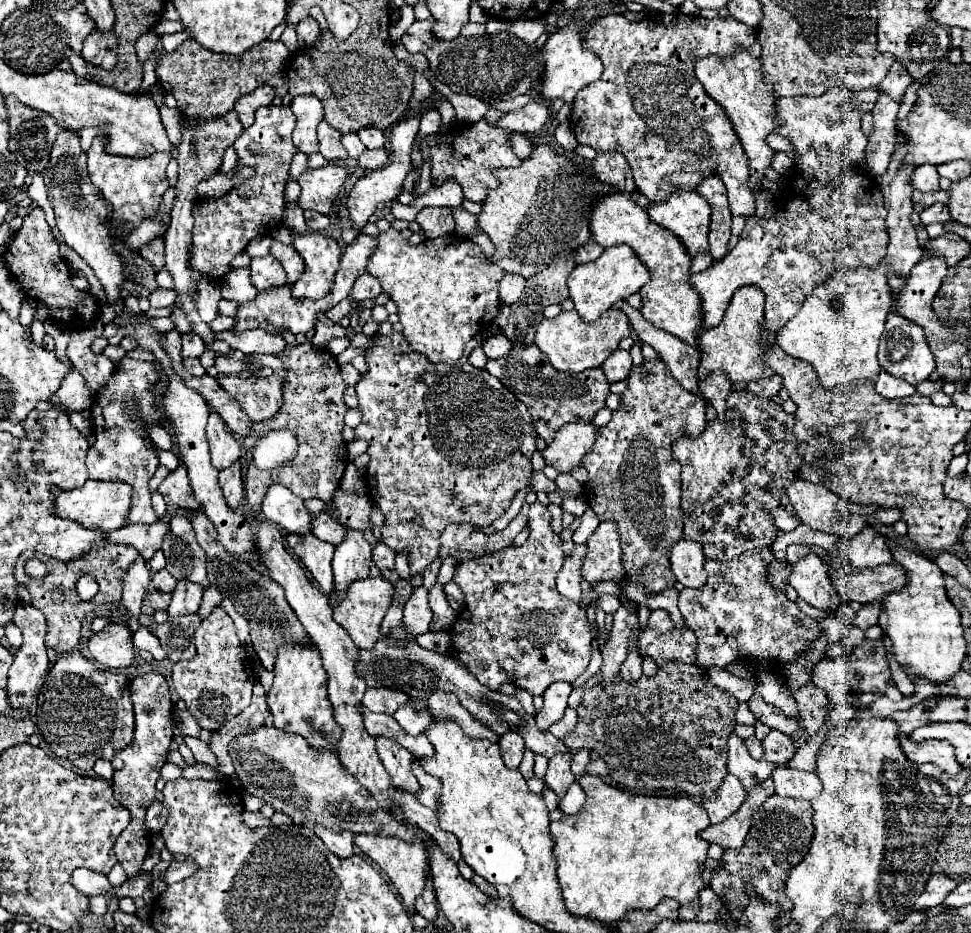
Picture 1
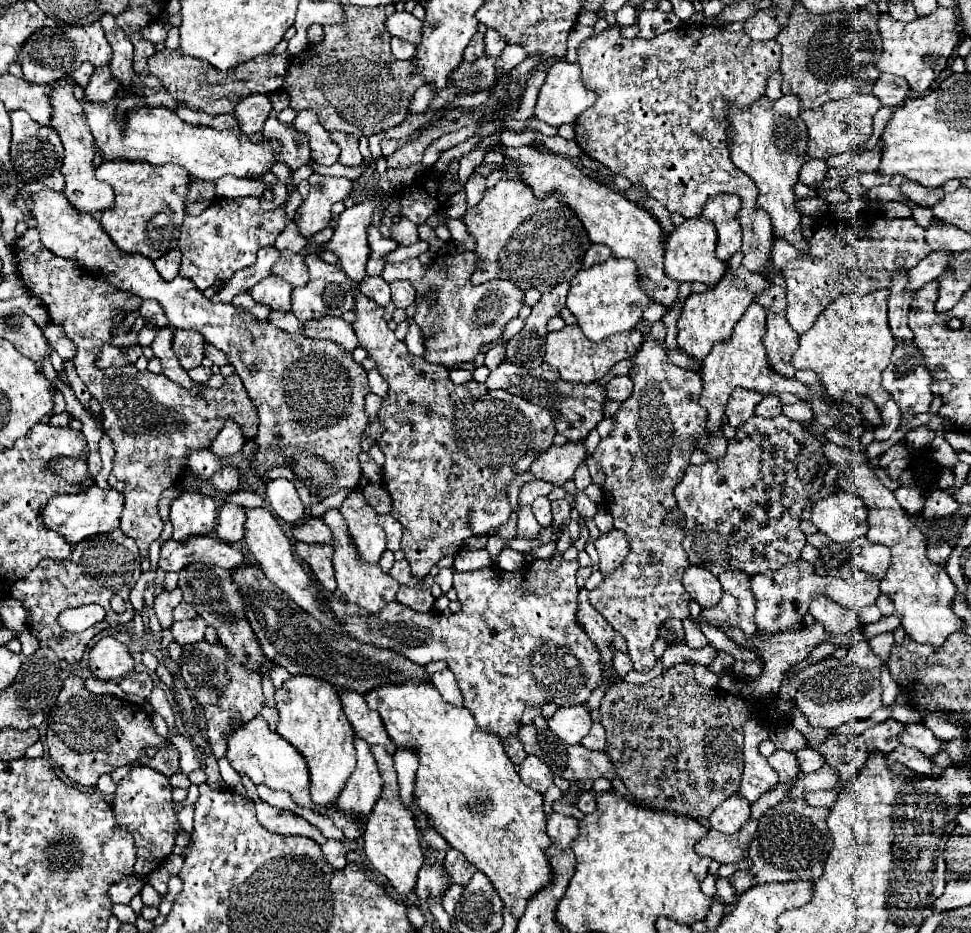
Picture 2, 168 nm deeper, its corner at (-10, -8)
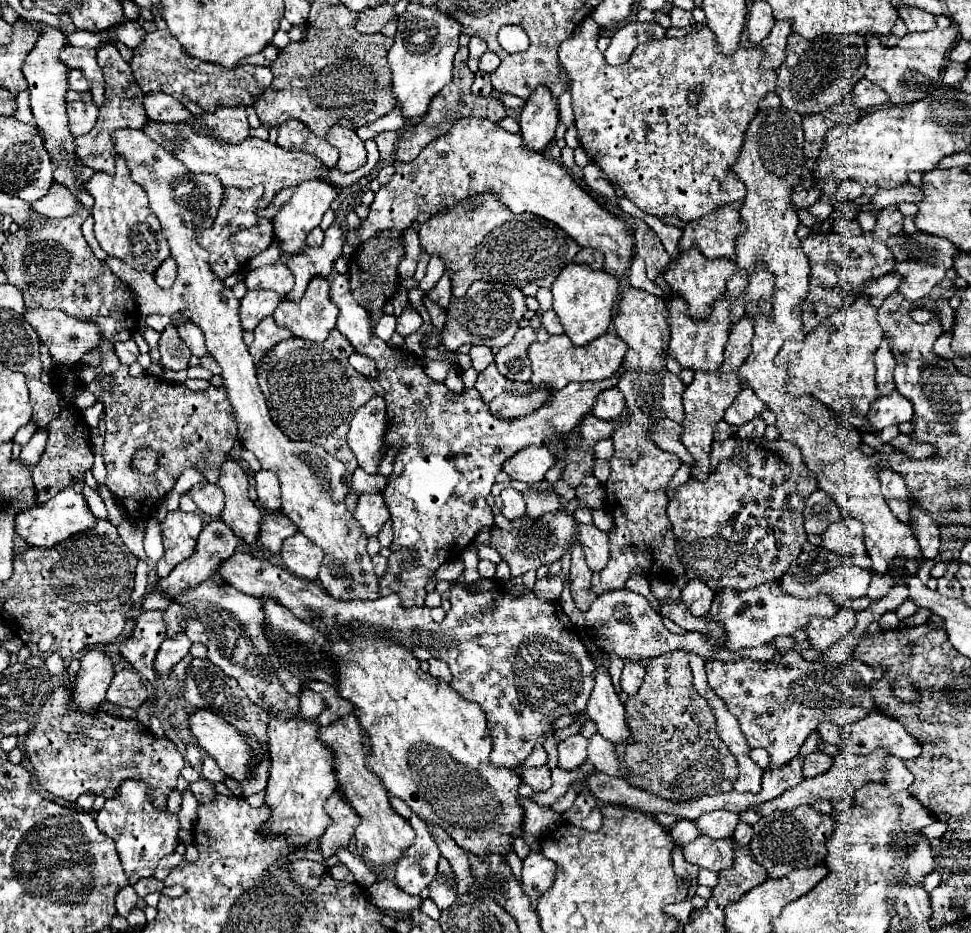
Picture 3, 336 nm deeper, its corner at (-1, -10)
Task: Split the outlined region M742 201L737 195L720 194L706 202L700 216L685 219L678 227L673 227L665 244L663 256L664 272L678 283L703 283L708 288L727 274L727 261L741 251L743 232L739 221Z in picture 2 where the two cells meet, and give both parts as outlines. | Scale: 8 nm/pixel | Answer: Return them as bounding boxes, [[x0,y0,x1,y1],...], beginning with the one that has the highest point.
[[700,194,743,261],[663,218,727,288]]

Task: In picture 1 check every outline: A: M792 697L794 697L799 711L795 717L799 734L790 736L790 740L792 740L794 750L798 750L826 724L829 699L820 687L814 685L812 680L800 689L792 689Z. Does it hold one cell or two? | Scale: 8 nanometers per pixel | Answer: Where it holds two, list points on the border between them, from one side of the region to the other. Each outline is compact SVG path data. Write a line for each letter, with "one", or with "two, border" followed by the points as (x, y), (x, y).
A: one

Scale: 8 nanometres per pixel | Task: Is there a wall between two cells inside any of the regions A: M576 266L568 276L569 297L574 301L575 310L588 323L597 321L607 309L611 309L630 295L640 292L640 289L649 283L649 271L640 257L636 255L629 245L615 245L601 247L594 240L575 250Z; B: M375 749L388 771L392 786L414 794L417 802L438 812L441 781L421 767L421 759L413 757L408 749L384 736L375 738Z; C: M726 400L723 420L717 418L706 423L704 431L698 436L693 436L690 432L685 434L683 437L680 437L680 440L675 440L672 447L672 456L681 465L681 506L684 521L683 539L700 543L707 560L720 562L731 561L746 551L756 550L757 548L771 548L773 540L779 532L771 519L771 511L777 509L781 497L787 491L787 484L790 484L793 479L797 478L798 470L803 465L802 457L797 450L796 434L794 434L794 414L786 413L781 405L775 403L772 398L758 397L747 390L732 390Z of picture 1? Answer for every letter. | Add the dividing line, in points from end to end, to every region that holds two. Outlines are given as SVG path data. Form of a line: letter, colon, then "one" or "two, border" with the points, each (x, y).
A: two, border (604, 247), (597, 258), (590, 262), (576, 264)
B: two, border (413, 757), (410, 761), (410, 767), (418, 783), (418, 789), (415, 794)
C: one

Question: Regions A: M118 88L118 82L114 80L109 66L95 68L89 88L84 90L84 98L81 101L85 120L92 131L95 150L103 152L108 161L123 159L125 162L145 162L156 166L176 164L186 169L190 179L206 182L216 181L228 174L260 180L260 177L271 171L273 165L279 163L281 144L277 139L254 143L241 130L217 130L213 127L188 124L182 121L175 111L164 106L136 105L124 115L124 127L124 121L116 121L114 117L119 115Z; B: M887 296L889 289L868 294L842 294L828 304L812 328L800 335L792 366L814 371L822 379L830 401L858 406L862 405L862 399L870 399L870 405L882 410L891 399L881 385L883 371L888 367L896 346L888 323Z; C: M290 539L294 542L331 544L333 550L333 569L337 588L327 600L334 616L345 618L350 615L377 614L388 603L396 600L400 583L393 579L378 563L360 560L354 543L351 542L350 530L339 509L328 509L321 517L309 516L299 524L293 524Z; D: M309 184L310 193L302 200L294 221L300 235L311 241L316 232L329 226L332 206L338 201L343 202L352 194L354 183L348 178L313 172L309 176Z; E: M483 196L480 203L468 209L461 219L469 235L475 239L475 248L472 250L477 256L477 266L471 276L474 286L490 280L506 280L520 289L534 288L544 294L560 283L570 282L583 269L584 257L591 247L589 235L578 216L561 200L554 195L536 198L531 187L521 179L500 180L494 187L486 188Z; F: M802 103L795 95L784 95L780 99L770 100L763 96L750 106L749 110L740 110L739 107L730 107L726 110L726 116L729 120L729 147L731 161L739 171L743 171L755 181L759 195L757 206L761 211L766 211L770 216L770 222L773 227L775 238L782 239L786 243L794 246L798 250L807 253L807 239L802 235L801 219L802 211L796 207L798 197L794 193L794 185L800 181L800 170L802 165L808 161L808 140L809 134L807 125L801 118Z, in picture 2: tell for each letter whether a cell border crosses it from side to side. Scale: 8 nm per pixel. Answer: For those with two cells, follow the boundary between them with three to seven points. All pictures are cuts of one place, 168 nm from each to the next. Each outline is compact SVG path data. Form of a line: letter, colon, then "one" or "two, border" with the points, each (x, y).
A: two, border (116, 96), (104, 103), (92, 102), (88, 99), (83, 100)
B: one
C: two, border (321, 517), (321, 520), (331, 532), (331, 544)
D: one
E: one
F: one

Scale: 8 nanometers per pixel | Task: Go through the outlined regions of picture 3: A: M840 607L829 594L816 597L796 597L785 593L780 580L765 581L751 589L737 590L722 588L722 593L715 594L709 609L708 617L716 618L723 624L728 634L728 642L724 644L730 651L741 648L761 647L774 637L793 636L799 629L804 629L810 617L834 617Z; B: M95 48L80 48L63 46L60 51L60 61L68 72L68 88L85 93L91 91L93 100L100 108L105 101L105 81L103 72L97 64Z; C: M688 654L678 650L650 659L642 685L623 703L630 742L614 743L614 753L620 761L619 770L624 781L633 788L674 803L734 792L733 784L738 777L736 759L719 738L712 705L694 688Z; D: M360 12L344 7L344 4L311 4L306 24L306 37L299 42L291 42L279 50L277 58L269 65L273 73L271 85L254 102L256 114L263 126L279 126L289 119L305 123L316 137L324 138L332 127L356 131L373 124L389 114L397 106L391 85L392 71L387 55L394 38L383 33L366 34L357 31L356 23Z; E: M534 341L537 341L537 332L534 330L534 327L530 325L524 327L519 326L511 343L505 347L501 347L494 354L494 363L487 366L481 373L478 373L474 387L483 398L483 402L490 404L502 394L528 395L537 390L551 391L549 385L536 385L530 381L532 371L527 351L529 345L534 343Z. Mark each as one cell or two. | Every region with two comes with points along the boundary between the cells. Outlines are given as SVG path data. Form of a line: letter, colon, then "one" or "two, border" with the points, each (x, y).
A: one
B: two, border (67, 69), (78, 69), (83, 74), (90, 89)
C: one
D: one
E: two, border (494, 361), (496, 368), (504, 376), (519, 381), (529, 380)

